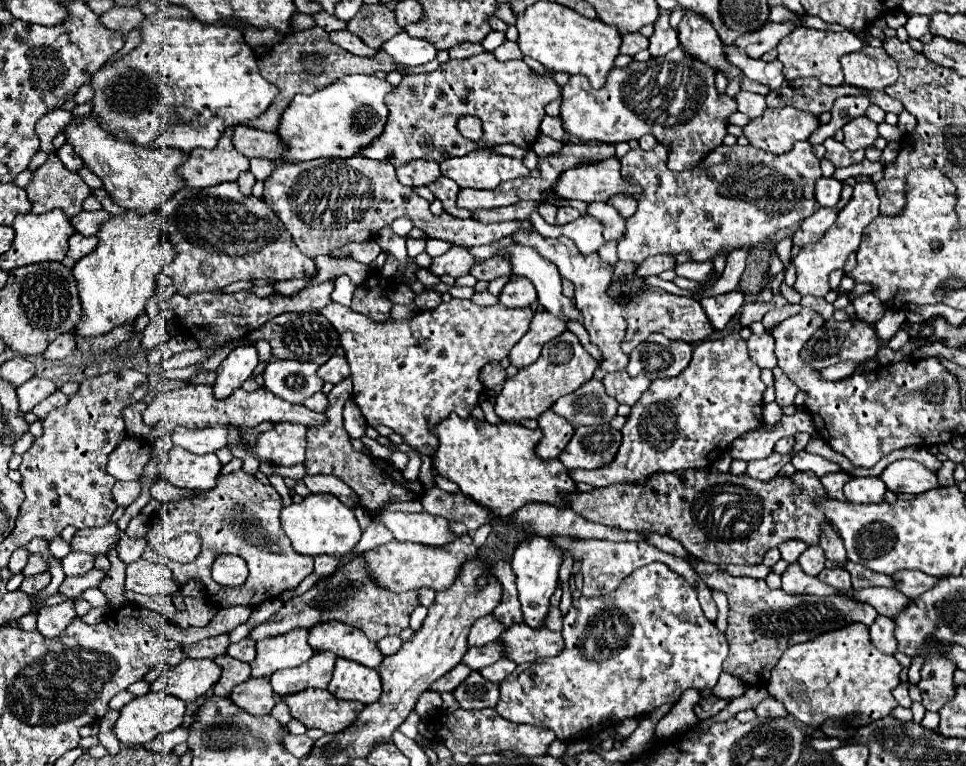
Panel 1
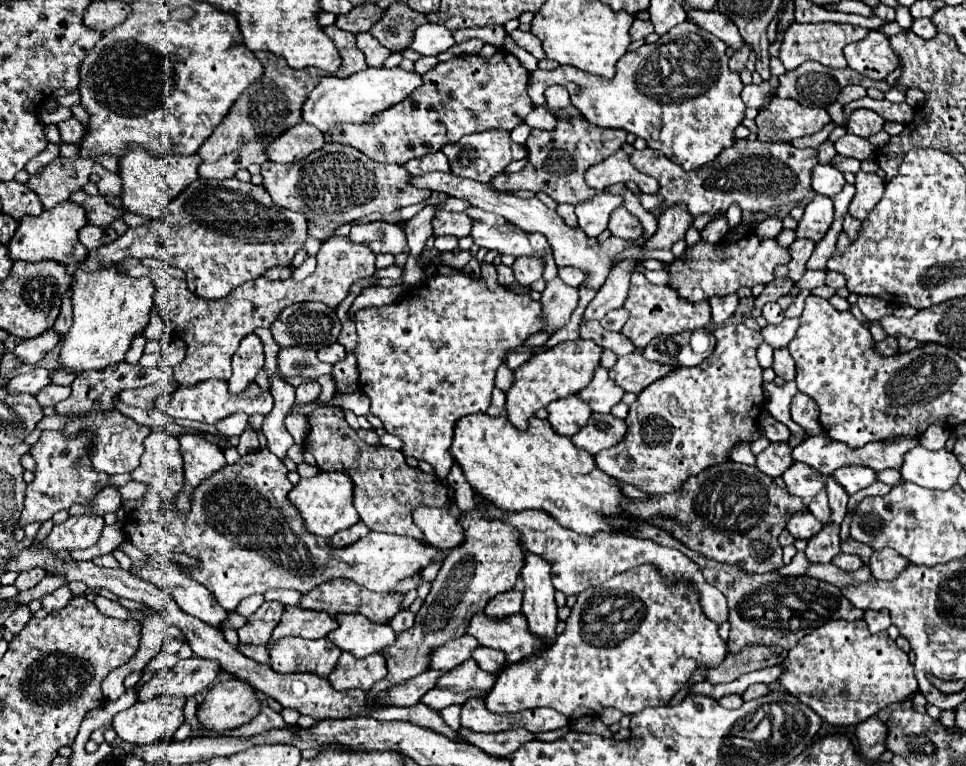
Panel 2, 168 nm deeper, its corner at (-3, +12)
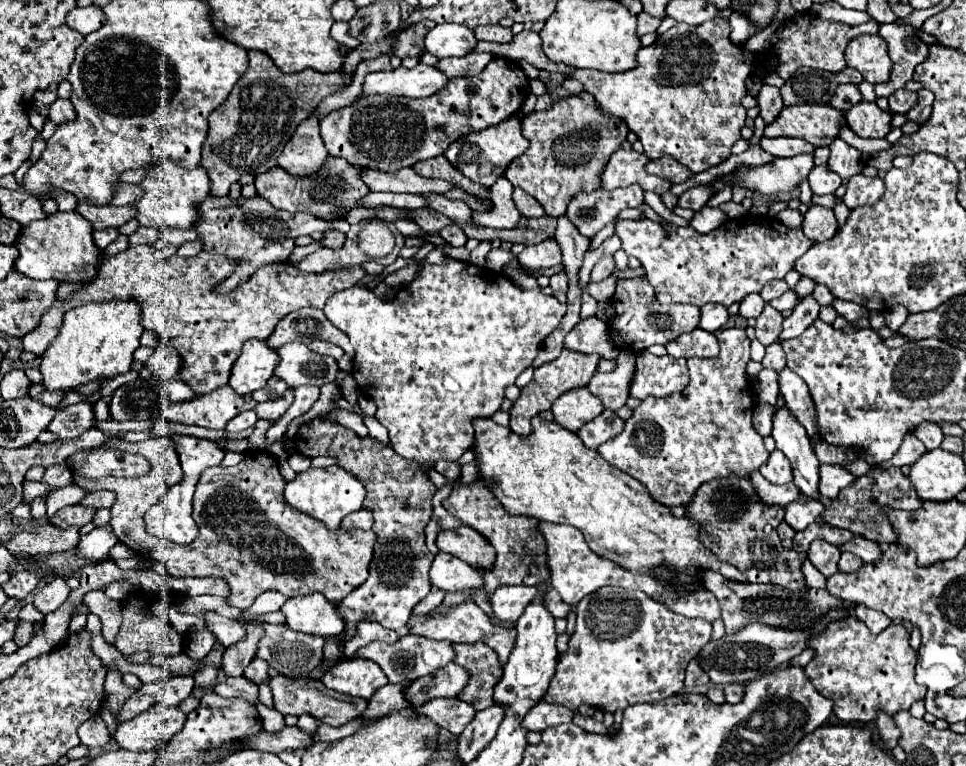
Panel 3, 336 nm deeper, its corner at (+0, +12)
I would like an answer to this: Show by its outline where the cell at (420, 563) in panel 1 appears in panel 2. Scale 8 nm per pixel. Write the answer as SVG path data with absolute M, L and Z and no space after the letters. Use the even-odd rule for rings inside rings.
M153 431L145 437L143 445L145 453L141 457L141 465L131 473L131 479L147 485L147 491L143 495L141 505L133 509L125 519L127 539L145 555L161 555L165 559L171 559L171 555L175 553L185 553L189 557L195 557L199 565L195 569L183 569L183 571L193 581L207 587L221 603L221 607L227 611L233 611L241 603L241 599L255 593L265 593L269 589L281 587L281 589L295 589L301 595L305 595L315 587L319 587L321 583L341 577L355 581L357 585L363 585L369 591L387 593L403 577L409 577L419 569L425 569L439 553L439 549L423 545L413 537L401 537L393 533L389 535L369 531L365 537L347 547L333 547L331 539L309 533L305 529L301 513L287 499L287 493L293 487L293 483L287 479L287 467L269 449L259 449L255 453L243 455L237 463L225 465L209 479L205 479L191 497L191 513L181 517L173 513L171 515L161 513L161 501L169 501L175 493L179 493L179 489L183 489L183 459L179 453L179 441L167 431Z

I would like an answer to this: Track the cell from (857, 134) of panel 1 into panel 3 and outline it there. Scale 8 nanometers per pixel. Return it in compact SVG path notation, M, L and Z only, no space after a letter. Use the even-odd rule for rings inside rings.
M860 101L852 109L848 109L844 117L848 127L858 137L884 137L890 131L892 115L888 111L882 111L876 103Z

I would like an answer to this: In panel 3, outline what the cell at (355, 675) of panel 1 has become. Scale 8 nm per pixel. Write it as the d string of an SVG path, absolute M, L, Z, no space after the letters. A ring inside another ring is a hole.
M352 657L328 669L322 677L322 683L334 691L370 699L370 695L382 685L386 685L388 679L380 665L376 665L374 661L364 657Z

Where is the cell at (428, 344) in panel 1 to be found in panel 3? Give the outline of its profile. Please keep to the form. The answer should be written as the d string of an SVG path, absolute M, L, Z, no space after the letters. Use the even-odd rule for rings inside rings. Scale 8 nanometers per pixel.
M450 259L448 263L442 263L442 265L430 265L430 263L424 263L420 265L420 273L418 277L402 287L394 299L390 301L384 301L384 299L378 299L378 297L372 297L370 295L370 289L368 287L350 287L346 291L340 291L340 293L334 293L324 309L326 317L330 319L330 323L334 327L338 327L340 331L344 331L350 339L350 343L354 345L354 379L360 387L362 393L366 393L368 397L372 397L372 401L376 403L378 411L376 411L376 419L390 431L390 445L392 449L408 459L408 461L414 461L414 463L426 463L426 465L434 465L436 461L458 461L462 457L462 453L466 449L470 449L472 445L472 437L474 437L474 429L472 429L472 419L476 417L492 417L500 405L502 405L502 399L504 399L504 387L512 385L516 381L516 377L532 365L534 357L536 357L536 351L540 347L540 343L558 327L560 319L564 317L566 313L566 305L562 305L554 295L544 295L540 291L524 291L520 287L516 287L510 279L506 279L502 273L494 273L486 267L476 267L472 263L466 263L466 261L456 261L456 259Z

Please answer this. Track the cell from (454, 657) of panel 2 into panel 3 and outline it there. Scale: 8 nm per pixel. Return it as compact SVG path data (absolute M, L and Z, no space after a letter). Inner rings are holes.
M404 635L396 643L390 643L390 645L380 643L380 641L372 641L364 649L360 649L356 653L356 657L366 657L366 659L376 661L382 667L382 671L386 673L390 683L406 683L406 681L412 681L414 677L422 677L426 673L432 673L436 669L446 667L450 661L454 661L456 653L454 653L450 641L436 641L436 639L428 639L422 635Z

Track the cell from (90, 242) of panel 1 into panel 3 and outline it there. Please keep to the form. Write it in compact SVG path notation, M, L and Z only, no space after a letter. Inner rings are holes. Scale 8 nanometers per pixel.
M102 229L102 231L94 231L94 243L96 243L100 249L106 249L116 237L118 237L118 229Z

